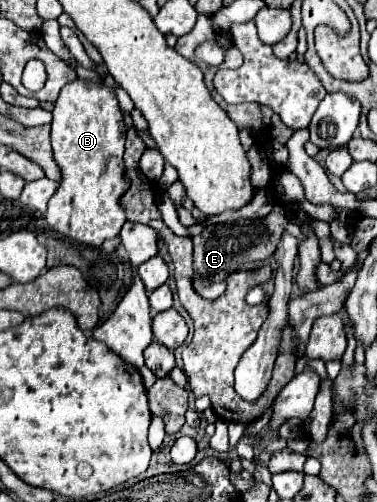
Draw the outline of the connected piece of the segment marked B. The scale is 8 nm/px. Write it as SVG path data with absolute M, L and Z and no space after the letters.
M75 81L67 83L53 109L53 123L51 123L51 141L53 141L53 155L57 165L61 167L63 179L57 193L51 197L47 207L47 223L61 235L69 235L79 243L101 247L105 239L119 235L123 223L127 221L121 197L127 193L127 177L123 175L123 151L125 151L125 123L123 113L119 109L117 95L107 85L91 85L91 87L75 87Z

